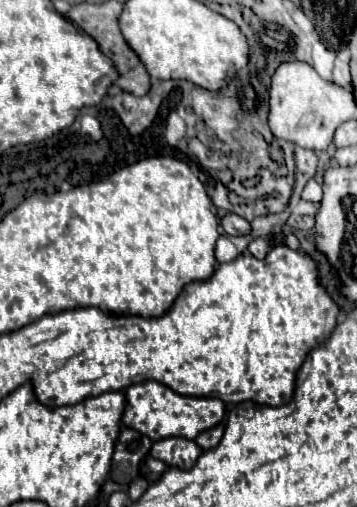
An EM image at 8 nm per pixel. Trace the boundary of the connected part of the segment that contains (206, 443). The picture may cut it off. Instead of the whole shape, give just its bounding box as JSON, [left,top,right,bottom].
[195,424,225,450]

